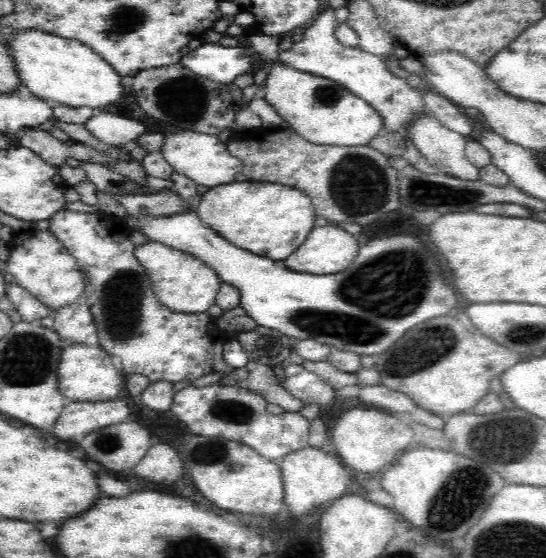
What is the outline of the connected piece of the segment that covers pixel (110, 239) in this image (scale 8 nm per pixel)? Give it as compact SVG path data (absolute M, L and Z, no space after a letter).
M65 209L59 210L54 217L49 218L49 222L47 230L76 258L79 270L83 271L86 278L82 300L89 305L93 315L101 348L110 355L121 358L123 370L127 374L136 372L149 378L150 383L164 380L172 382L177 387L187 381L195 381L204 374L233 374L235 368L227 366L222 357L223 345L231 336L219 329L215 317L207 312L176 313L158 300L152 280L134 255L136 246L128 237L131 230L127 228L122 217L103 212L83 213Z

